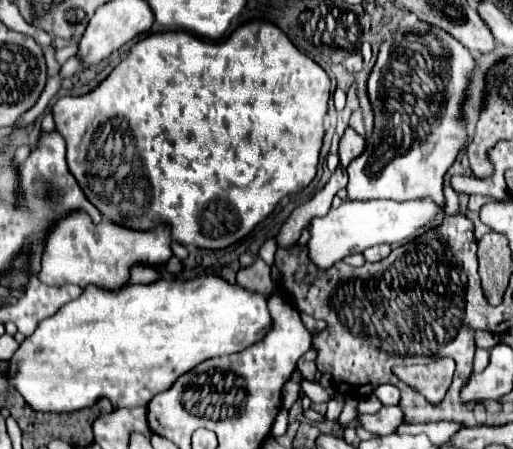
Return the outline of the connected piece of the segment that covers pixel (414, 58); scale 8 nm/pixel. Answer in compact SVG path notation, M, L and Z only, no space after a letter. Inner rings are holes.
M416 22L412 28L392 32L392 36L380 46L376 66L368 78L368 94L376 124L372 140L368 142L364 154L358 160L350 162L350 166L346 168L350 176L350 182L346 186L348 200L390 198L404 202L432 198L442 210L446 208L442 178L456 160L456 154L466 140L466 132L460 124L460 102L472 68L472 54L444 30L438 30L426 22Z

